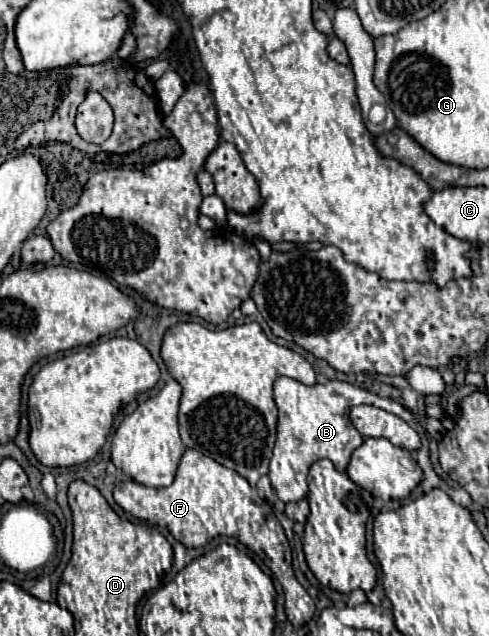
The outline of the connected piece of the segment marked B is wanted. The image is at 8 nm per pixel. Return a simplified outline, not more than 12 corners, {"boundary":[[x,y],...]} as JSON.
{"boundary":[[278,377],[270,481],[284,503],[308,495],[314,461],[346,471],[362,435],[350,409],[412,423],[398,401],[344,381]]}

